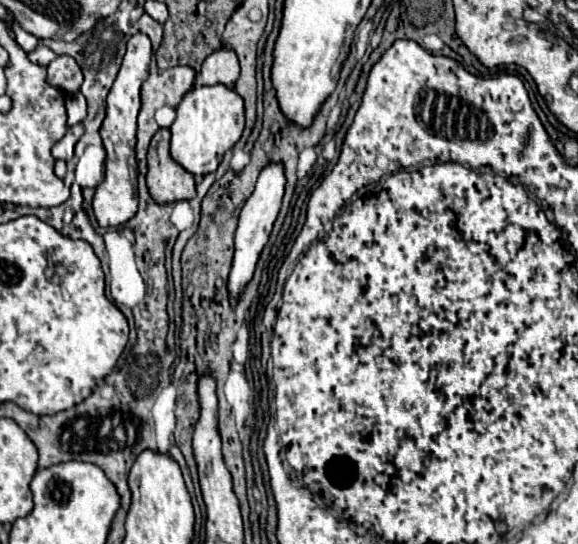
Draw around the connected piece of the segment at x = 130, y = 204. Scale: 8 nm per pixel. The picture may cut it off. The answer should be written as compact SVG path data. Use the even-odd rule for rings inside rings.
M134 34L128 40L128 48L120 66L120 72L114 80L114 86L108 94L108 106L106 106L106 118L100 128L100 136L106 148L106 164L104 164L104 180L98 184L92 200L92 210L102 228L108 226L120 226L128 222L138 208L136 198L136 158L134 158L134 146L136 146L136 116L140 110L140 86L148 78L148 66L152 58L152 46L150 38L146 34Z

